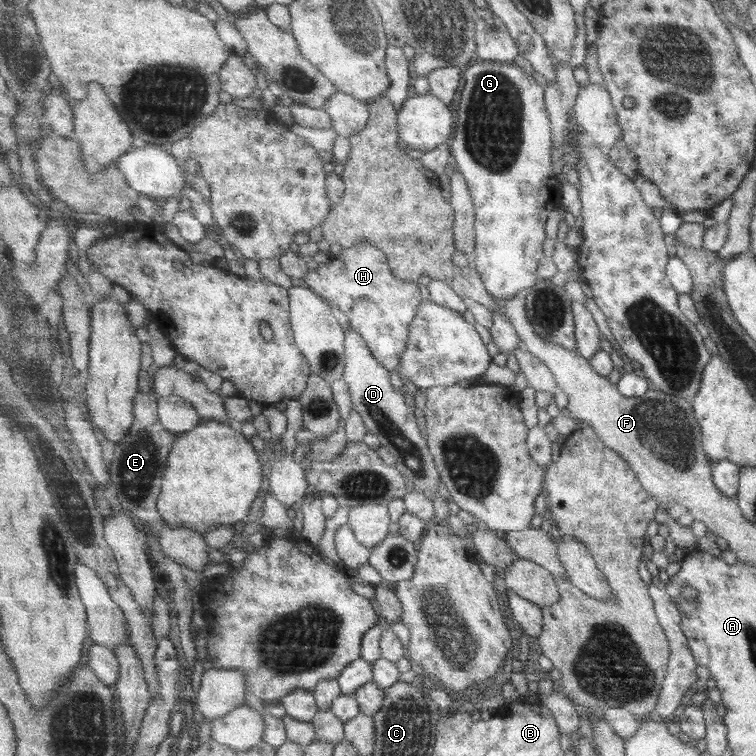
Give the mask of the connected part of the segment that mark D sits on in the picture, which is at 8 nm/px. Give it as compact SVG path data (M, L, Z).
M349 326L346 332L346 368L345 382L349 384L349 392L354 410L363 417L365 426L376 434L383 447L395 456L395 467L407 477L413 489L422 491L429 497L437 495L442 483L434 455L417 424L417 418L411 406L407 406L403 391L394 388L391 382L391 371L377 361L371 348L361 333Z

